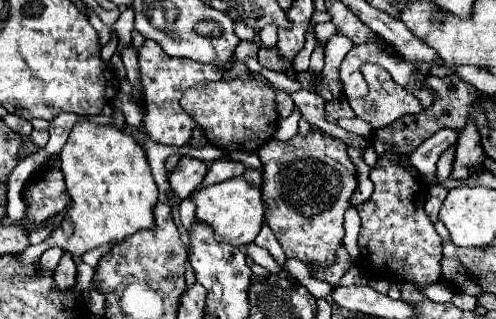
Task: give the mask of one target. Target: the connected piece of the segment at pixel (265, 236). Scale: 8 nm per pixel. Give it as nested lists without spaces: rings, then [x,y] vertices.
[[[264,223],[264,227],[262,227],[262,231],[258,233],[258,237],[254,239],[254,243],[256,243],[258,247],[268,249],[268,251],[272,253],[272,257],[278,261],[278,265],[284,265],[286,255],[284,255],[284,251],[282,251],[280,243],[274,239],[274,235],[272,235],[272,231],[270,231],[270,227],[268,227],[266,223]]]

